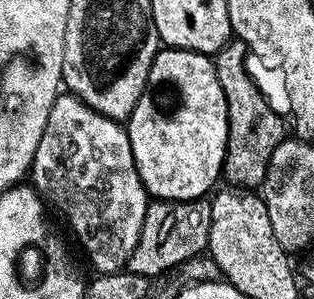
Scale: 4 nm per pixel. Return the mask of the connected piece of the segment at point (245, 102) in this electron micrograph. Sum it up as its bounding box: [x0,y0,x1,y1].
[214,41,286,189]

